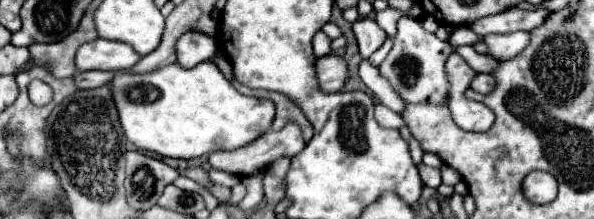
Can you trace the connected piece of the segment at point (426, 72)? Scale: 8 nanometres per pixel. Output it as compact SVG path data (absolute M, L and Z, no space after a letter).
M399 18L395 44L387 58L379 64L379 74L389 80L401 100L407 104L447 104L449 100L449 80L445 72L445 62L451 54L449 42L439 40L435 34L421 28L415 18Z

